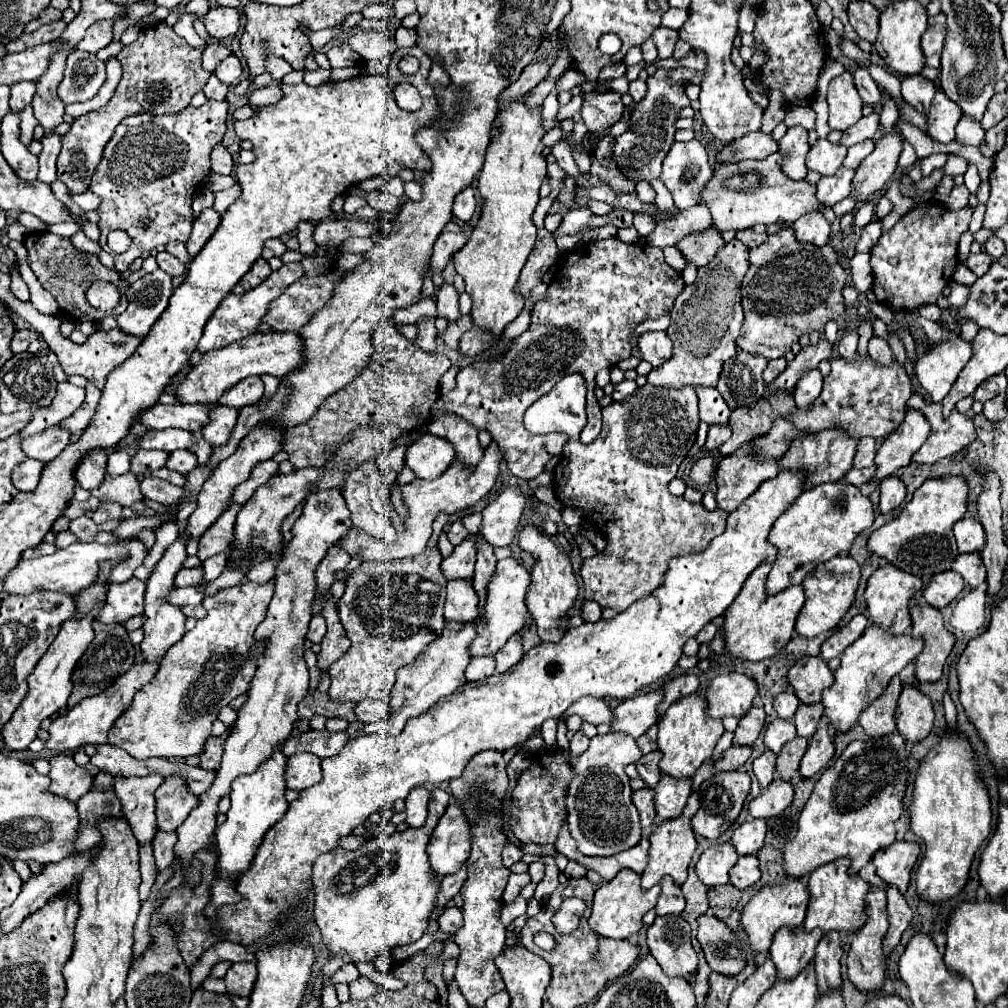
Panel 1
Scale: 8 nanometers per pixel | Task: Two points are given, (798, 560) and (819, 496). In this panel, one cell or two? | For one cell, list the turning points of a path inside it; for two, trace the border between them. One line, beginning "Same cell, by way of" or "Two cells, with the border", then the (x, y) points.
Same cell, by way of (807, 540)

